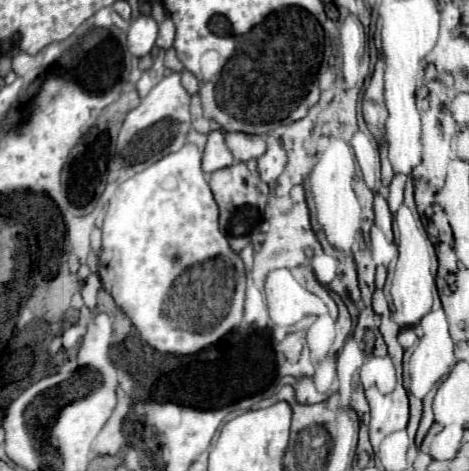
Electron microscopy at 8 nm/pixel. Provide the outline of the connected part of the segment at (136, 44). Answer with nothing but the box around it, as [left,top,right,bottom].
[128,16,158,58]

